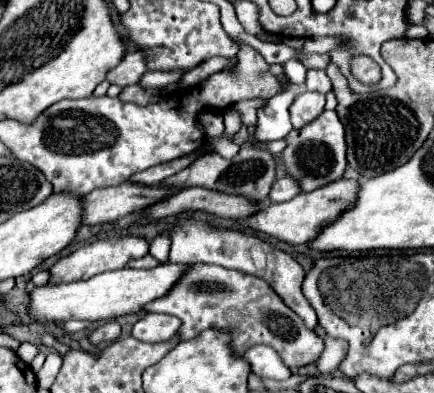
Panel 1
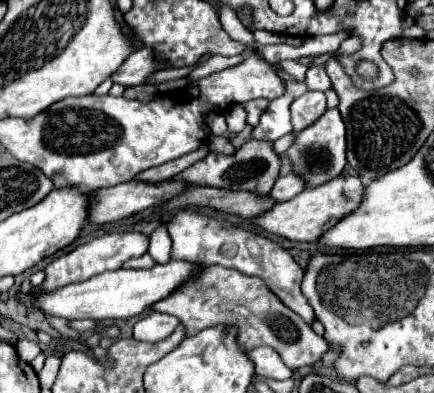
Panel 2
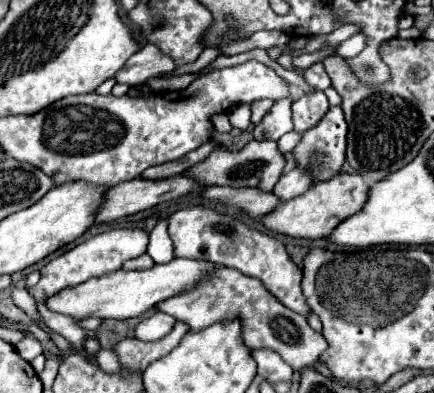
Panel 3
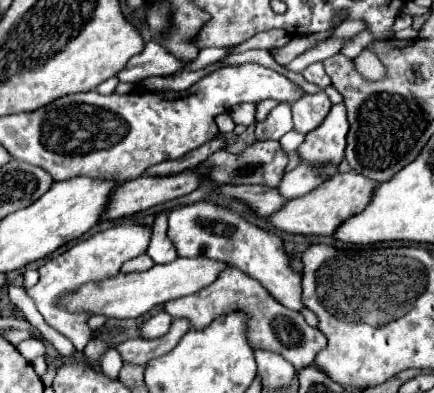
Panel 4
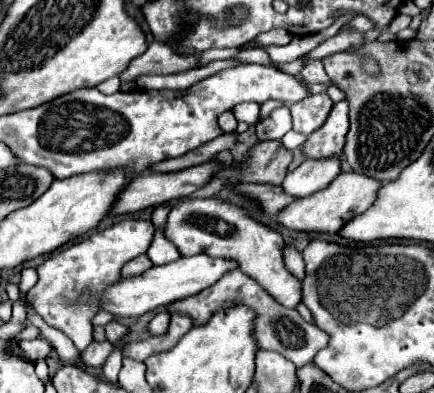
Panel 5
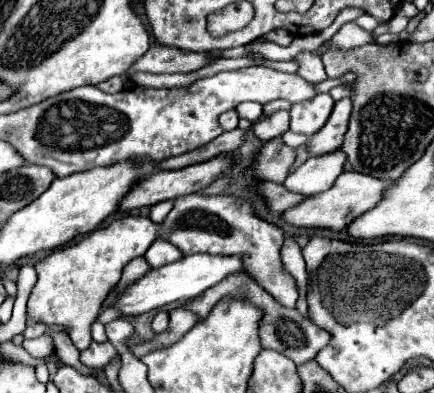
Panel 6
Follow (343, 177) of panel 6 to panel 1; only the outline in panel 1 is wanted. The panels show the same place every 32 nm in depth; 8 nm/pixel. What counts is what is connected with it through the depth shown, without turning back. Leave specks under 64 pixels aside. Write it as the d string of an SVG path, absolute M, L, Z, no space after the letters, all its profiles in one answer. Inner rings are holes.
M340 178L340 180L334 180L332 184L326 184L324 188L316 188L312 192L300 192L298 196L294 196L288 202L268 204L264 210L256 212L254 216L240 220L240 224L248 226L252 230L264 232L282 242L304 244L304 242L314 240L322 232L322 228L326 228L328 224L332 224L332 220L336 216L340 216L340 212L346 212L346 208L352 208L352 204L356 202L356 196L358 196L358 188L360 188L358 180Z

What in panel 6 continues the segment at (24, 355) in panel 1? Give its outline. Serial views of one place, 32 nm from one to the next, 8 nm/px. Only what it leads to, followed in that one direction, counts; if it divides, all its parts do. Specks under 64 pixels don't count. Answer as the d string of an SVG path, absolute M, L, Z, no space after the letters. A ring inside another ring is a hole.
M44 334L44 336L34 338L34 340L24 340L24 348L32 356L48 356L54 352L54 342L52 342L52 336Z

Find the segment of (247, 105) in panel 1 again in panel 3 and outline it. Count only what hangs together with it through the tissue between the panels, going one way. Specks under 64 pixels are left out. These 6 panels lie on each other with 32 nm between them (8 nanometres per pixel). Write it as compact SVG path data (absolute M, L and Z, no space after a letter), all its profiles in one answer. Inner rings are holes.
M262 99L258 100L258 102L252 102L250 104L251 107L251 122L256 125L258 124L264 115L270 110L270 106L272 106L272 100L270 99Z

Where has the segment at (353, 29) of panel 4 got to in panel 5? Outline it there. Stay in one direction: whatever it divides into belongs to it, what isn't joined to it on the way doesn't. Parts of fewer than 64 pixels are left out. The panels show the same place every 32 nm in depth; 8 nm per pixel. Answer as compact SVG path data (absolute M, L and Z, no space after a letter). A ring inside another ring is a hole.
M356 16L342 28L354 28L355 30L360 30L361 32L367 32L374 29L374 24L365 16Z

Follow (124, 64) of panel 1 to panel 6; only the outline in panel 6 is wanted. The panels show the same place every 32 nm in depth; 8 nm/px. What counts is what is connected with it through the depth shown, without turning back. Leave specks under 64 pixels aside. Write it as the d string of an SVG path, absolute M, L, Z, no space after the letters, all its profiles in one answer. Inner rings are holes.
M152 44L150 50L140 60L134 62L128 74L140 72L140 70L156 72L156 74L188 74L208 66L214 60L216 58L208 52L184 52L170 46Z

